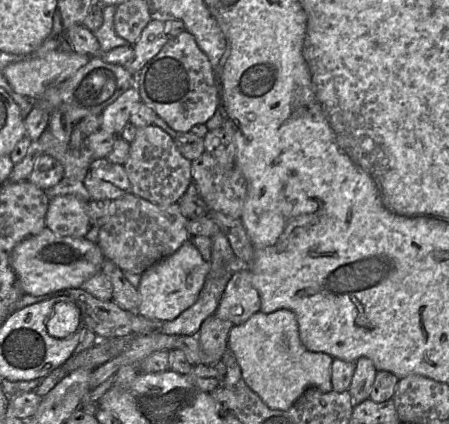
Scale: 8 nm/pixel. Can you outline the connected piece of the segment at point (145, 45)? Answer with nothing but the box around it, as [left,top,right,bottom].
[123,18,169,77]

